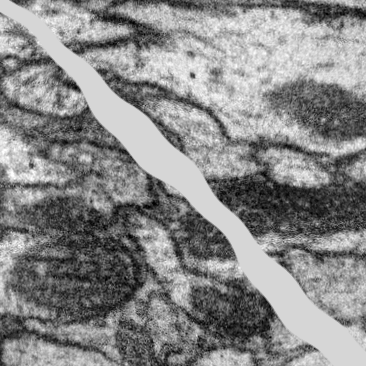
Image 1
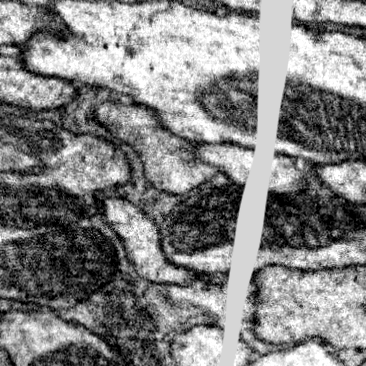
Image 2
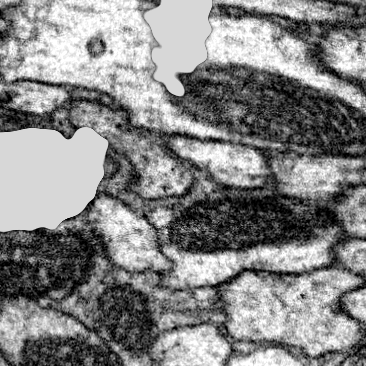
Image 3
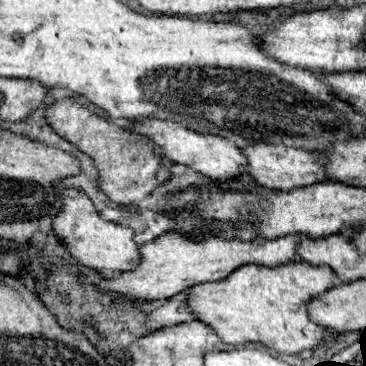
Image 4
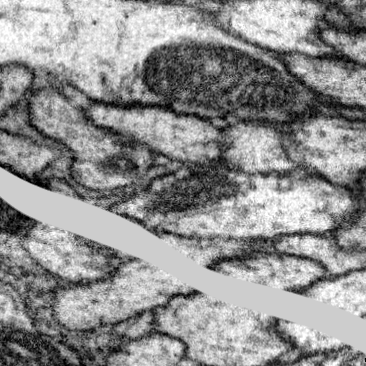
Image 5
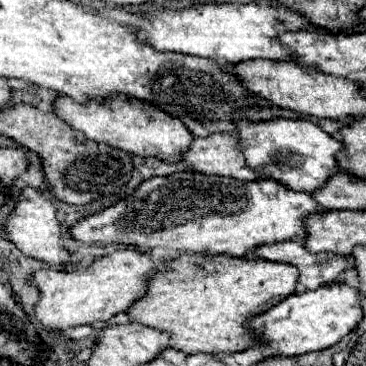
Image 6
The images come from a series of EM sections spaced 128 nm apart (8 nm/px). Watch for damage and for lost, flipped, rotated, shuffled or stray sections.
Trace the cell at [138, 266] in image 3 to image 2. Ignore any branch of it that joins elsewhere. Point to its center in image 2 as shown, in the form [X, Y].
[141, 237]

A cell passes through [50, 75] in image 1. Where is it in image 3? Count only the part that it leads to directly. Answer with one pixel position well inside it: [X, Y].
[35, 99]

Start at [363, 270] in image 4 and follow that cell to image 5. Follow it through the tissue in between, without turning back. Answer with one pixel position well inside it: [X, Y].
[336, 262]

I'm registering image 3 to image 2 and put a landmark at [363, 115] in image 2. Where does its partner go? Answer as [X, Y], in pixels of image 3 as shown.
[353, 116]

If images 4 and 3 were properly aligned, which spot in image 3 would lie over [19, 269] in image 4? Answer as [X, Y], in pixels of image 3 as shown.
[17, 271]

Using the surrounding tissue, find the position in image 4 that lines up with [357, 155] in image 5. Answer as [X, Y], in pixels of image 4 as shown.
[347, 168]

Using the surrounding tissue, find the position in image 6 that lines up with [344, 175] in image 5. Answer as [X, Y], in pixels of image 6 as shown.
[339, 185]

